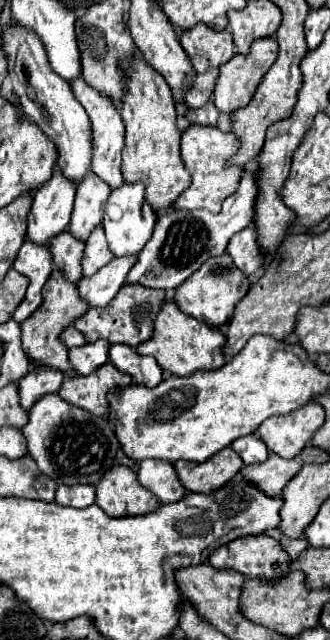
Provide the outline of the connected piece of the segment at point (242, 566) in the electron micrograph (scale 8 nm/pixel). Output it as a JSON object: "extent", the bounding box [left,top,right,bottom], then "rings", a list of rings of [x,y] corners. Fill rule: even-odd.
{"extent":[208,535,290,581],"rings":[[[270,535],[240,537],[218,547],[208,563],[212,567],[230,567],[246,577],[264,577],[268,581],[282,579],[290,569],[290,557]]]}

